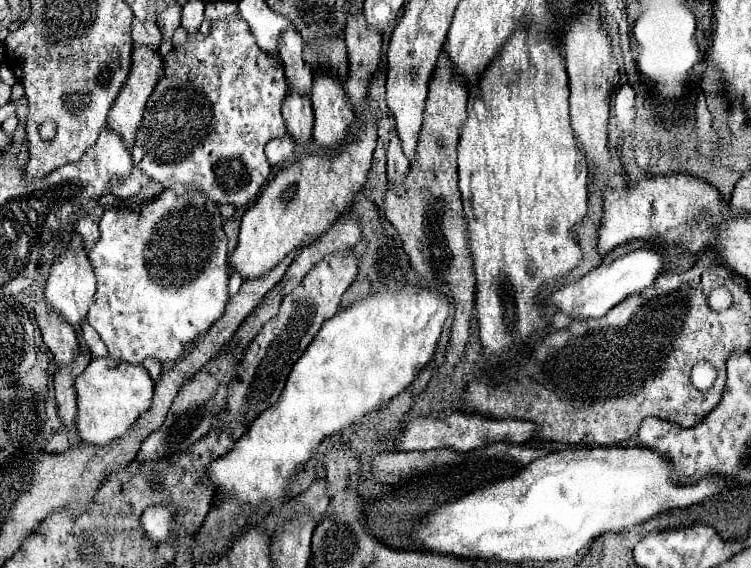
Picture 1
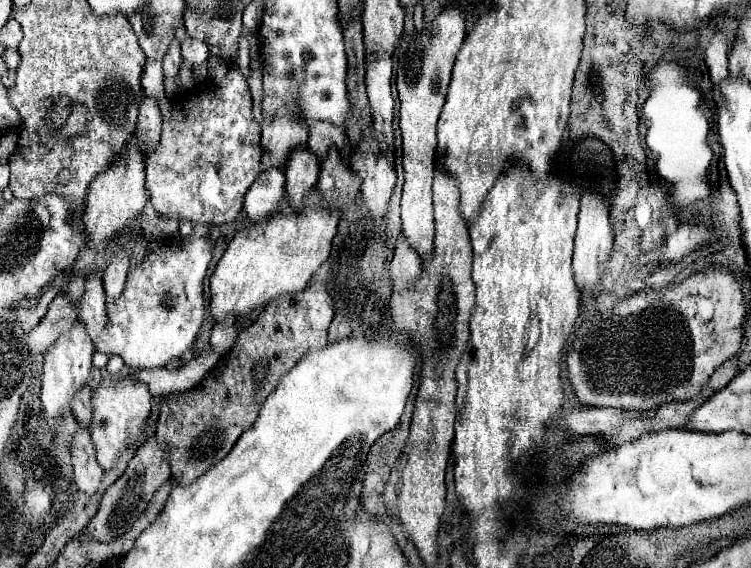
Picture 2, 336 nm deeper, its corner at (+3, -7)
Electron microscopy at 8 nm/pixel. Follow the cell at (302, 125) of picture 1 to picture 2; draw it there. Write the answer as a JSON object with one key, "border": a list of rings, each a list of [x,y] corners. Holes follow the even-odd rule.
{"border":[[[297,149],[289,155],[287,167],[285,167],[285,177],[287,177],[287,197],[293,207],[293,211],[303,209],[303,199],[305,195],[315,187],[319,179],[319,159],[311,155],[307,149]]]}

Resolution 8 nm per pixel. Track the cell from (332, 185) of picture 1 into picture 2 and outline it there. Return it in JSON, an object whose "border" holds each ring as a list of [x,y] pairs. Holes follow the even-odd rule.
{"border":[[[283,203],[271,219],[235,233],[211,275],[209,311],[213,319],[249,317],[249,313],[261,311],[281,295],[303,291],[311,275],[329,257],[337,223],[339,219],[323,207],[305,207],[301,213],[293,213],[291,207]]]}

